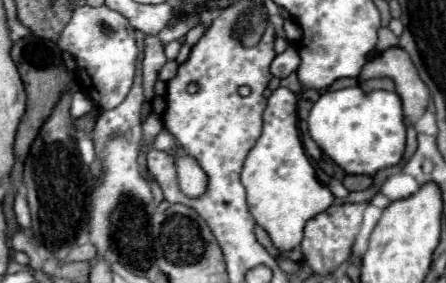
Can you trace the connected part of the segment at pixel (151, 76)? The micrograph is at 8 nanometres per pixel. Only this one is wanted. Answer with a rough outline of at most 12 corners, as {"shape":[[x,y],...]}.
{"shape":[[146,35],[142,63],[146,99],[152,99],[158,71],[166,63],[156,35]]}

